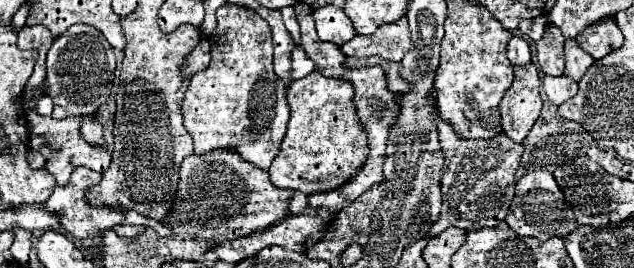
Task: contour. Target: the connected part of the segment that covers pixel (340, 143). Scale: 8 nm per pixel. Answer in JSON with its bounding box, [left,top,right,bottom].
[269,71,369,195]

